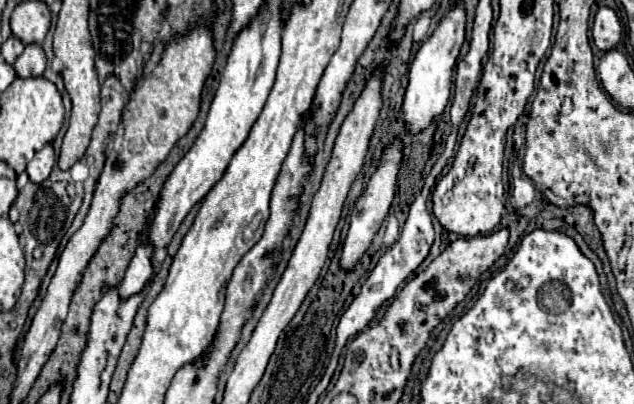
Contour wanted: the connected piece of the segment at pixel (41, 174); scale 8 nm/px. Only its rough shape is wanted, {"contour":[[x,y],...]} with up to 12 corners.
{"contour":[[51,144],[41,148],[27,164],[31,182],[51,174],[55,154]]}

